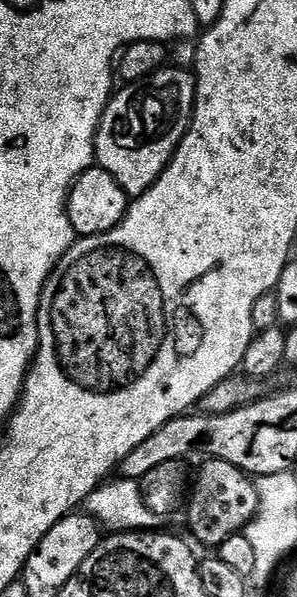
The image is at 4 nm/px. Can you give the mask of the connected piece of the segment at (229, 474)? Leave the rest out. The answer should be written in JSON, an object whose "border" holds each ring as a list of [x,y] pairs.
{"border":[[[212,458],[201,464],[203,466],[198,470],[198,479],[193,479],[184,513],[190,521],[189,537],[195,543],[203,542],[210,548],[217,548],[224,544],[224,540],[228,540],[228,536],[243,533],[247,524],[256,516],[258,488],[255,479],[236,468],[236,464],[228,464],[219,458]]]}

